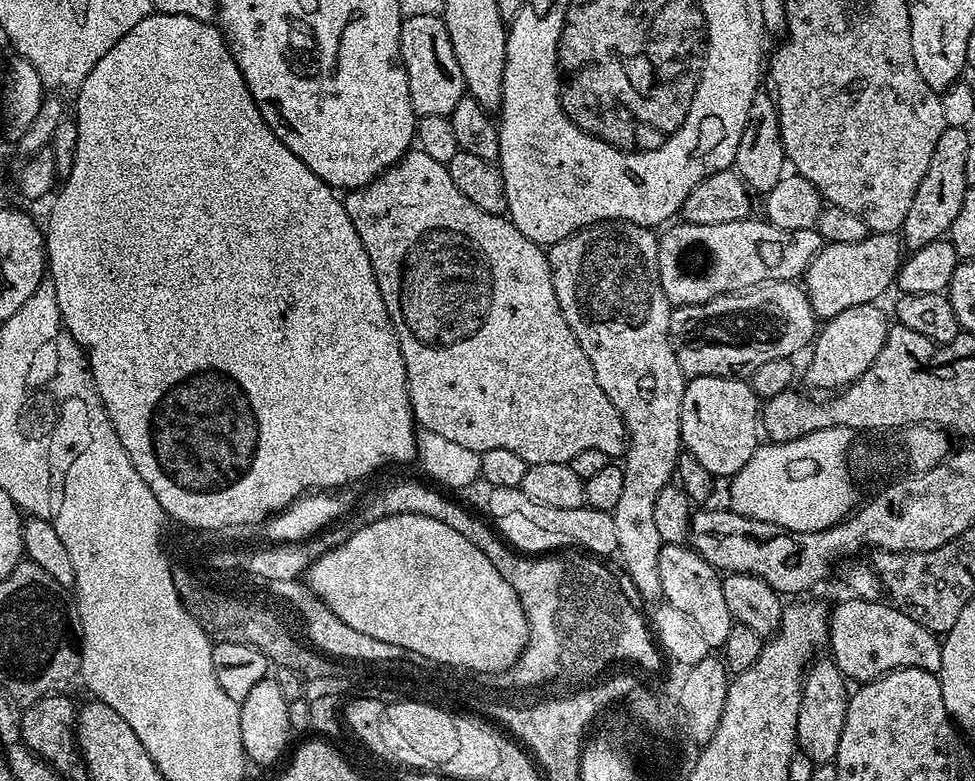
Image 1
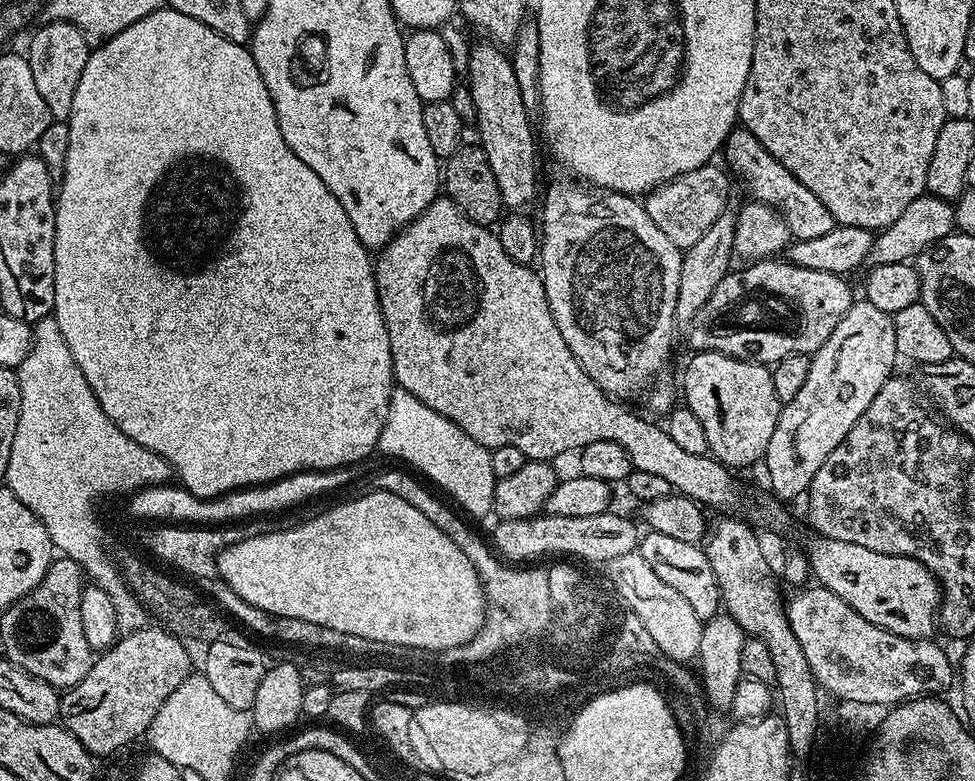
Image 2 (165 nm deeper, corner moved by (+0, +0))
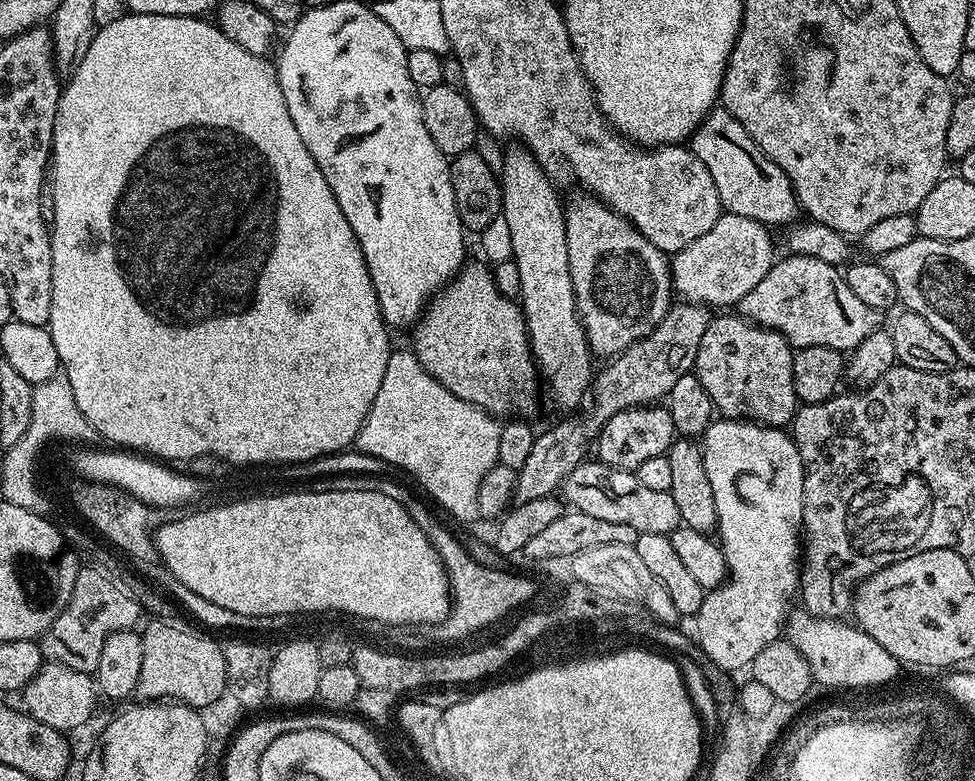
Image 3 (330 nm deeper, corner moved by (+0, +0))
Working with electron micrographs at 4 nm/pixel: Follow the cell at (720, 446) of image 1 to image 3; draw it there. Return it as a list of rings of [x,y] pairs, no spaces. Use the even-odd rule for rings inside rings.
[[[716,314],[709,319],[694,367],[706,386],[712,407],[721,417],[767,424],[769,428],[791,425],[798,401],[794,394],[793,347],[788,339],[769,328],[761,328],[739,314]]]

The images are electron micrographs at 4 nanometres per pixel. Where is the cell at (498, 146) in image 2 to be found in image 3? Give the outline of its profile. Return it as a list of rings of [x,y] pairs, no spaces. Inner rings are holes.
[[[512,146],[508,153],[504,156],[504,165],[499,165],[498,175],[500,178],[500,193],[502,194],[502,215],[506,218],[506,223],[510,229],[510,246],[512,247],[512,261],[518,266],[518,275],[522,281],[522,290],[518,297],[518,303],[524,309],[524,321],[528,327],[528,347],[532,350],[532,358],[536,361],[536,367],[539,375],[542,377],[543,383],[546,385],[546,392],[552,395],[552,400],[560,408],[568,408],[567,410],[576,410],[585,403],[586,397],[592,387],[594,368],[592,363],[594,357],[592,348],[588,345],[588,339],[584,333],[583,326],[580,325],[580,315],[576,309],[576,299],[574,298],[574,282],[570,282],[570,262],[566,254],[566,222],[564,221],[565,205],[560,204],[560,196],[556,193],[556,188],[552,185],[549,173],[541,167],[540,163],[533,158],[531,152],[523,146]]]

